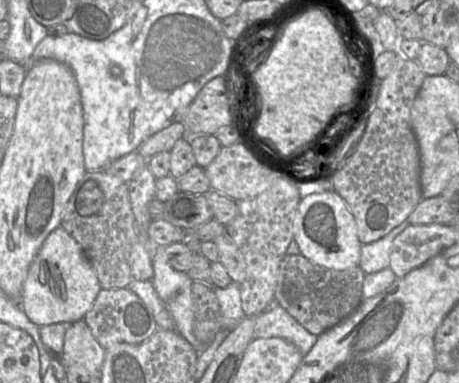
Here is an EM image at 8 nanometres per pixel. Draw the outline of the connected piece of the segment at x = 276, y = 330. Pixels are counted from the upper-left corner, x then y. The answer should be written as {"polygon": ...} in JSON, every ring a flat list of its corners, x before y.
{"polygon":[[277,303,255,316,255,338,278,337,294,344,305,356,315,345,317,335,307,331]]}

